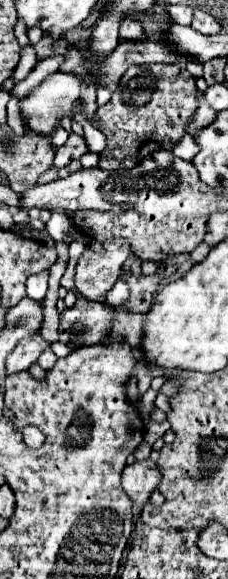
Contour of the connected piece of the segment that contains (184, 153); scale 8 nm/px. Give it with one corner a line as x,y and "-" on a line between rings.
185,134
183,140
173,148
173,154
177,158
181,158
181,160
189,160
191,162
197,156
197,150
199,150
199,146
197,146
197,142
193,142
193,136

